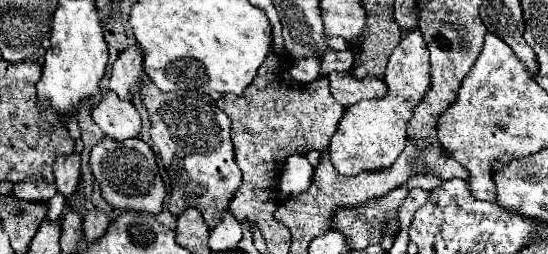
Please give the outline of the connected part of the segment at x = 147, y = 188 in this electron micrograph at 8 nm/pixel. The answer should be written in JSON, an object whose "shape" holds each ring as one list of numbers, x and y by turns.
{"shape":[[103,139,91,151,91,171,101,185,101,193,105,201,123,211,145,211,145,213,161,213,165,187,159,175,155,155,151,147,141,139,127,139,127,141,111,141]]}

